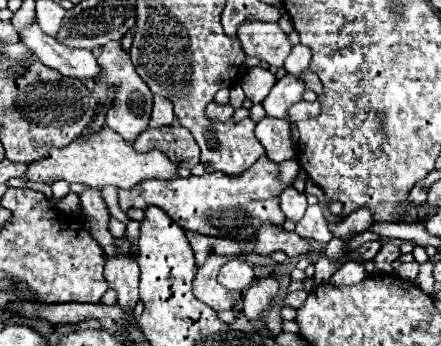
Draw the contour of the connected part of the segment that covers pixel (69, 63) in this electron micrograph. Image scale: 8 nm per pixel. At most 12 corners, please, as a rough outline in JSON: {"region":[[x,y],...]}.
{"region":[[34,22],[22,42],[62,76],[98,80],[92,50],[58,44]]}

